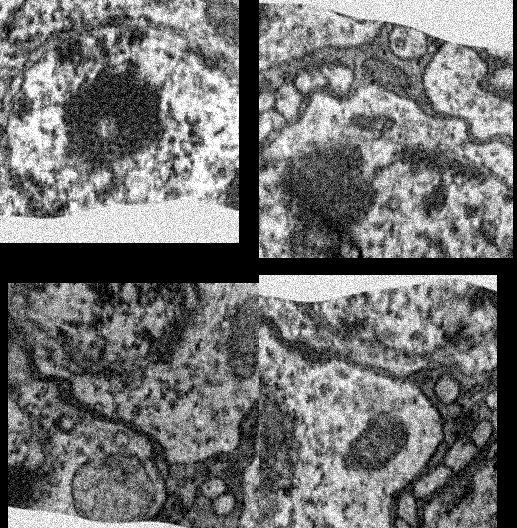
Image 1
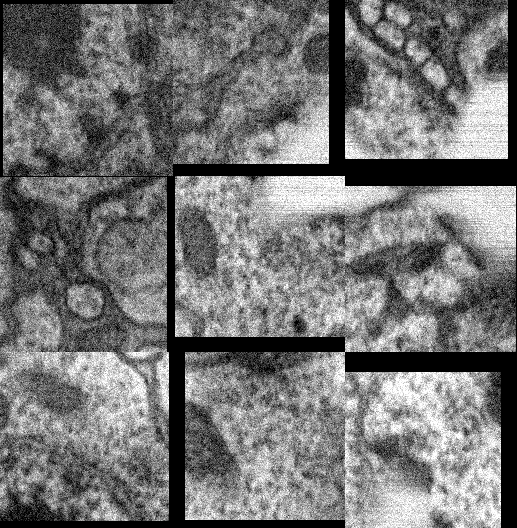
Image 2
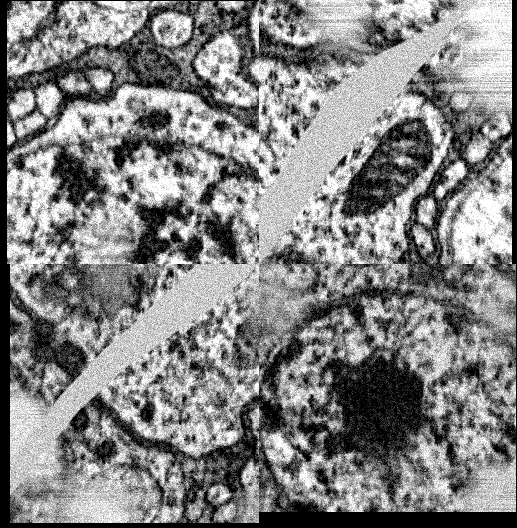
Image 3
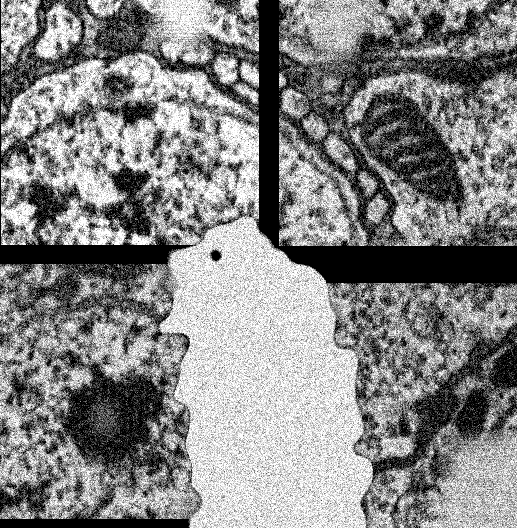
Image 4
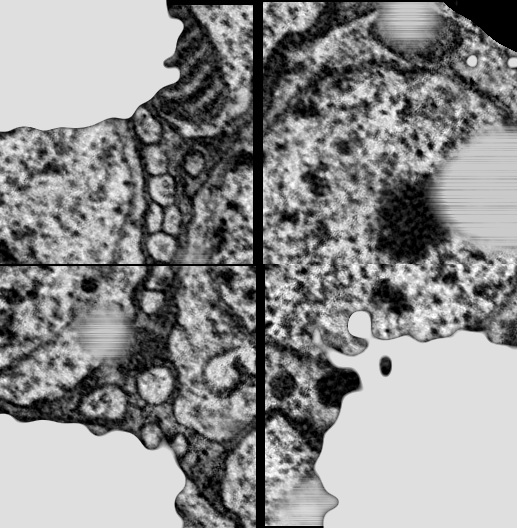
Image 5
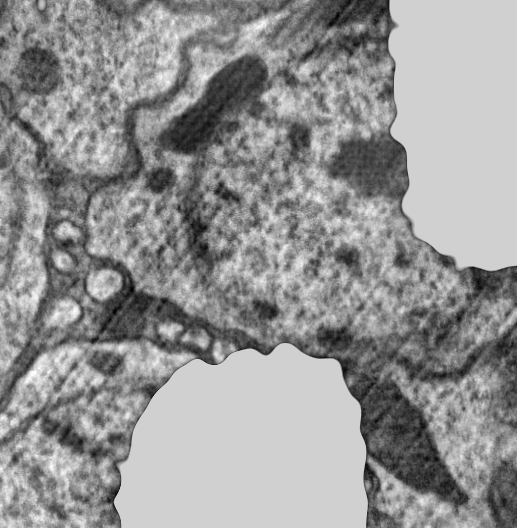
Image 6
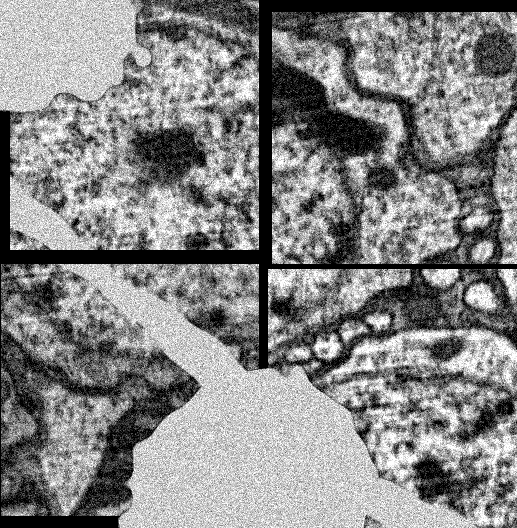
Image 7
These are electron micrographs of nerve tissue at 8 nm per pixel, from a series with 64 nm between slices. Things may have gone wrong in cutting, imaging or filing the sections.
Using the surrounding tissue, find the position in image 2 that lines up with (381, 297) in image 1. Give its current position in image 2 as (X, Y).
(18, 123)

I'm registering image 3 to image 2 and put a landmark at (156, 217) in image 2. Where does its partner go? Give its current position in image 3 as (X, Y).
(105, 460)

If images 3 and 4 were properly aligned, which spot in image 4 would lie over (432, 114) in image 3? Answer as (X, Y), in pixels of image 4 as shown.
(362, 92)

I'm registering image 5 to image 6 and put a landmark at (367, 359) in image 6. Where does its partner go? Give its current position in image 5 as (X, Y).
(234, 125)

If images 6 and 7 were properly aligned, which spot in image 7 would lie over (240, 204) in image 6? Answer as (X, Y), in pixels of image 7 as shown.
(299, 213)

